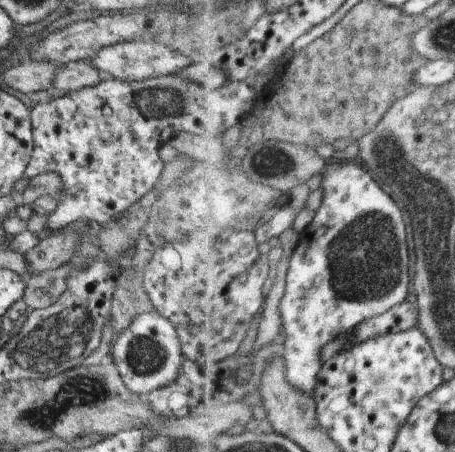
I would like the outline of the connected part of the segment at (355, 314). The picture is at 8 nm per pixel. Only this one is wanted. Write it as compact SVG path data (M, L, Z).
M330 160L330 165L324 173L325 178L322 183L323 203L318 209L314 220L300 232L298 245L290 261L285 295L281 300L281 315L283 316L283 326L287 340L281 353L287 360L287 375L294 386L312 396L315 396L315 392L318 391L320 376L322 376L323 368L326 367L326 363L322 363L322 360L320 360L322 348L326 344L330 344L332 340L336 340L338 336L354 330L365 320L383 315L385 312L391 311L396 305L406 302L406 298L410 294L410 264L412 264L412 260L410 260L410 246L408 246L408 224L404 220L404 212L398 206L398 202L380 186L380 182L375 179L375 175L370 170L364 170L362 165L353 160Z

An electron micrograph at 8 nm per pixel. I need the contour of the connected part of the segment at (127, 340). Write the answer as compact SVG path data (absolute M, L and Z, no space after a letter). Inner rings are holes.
M154 308L135 316L129 327L114 337L110 354L124 384L133 393L145 397L150 390L171 385L176 380L186 358L181 345L177 328Z

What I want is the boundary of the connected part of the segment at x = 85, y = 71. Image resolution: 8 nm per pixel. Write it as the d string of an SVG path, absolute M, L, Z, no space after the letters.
M79 60L59 66L54 86L64 92L96 86L102 79L100 71L89 60Z

